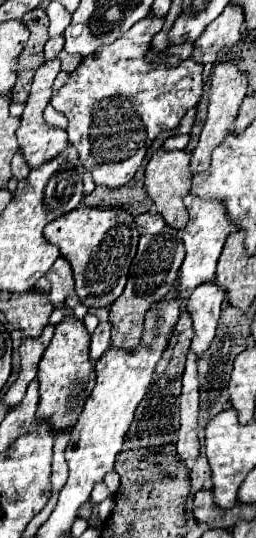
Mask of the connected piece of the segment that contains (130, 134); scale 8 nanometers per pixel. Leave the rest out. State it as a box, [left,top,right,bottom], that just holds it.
[51,16,203,188]

